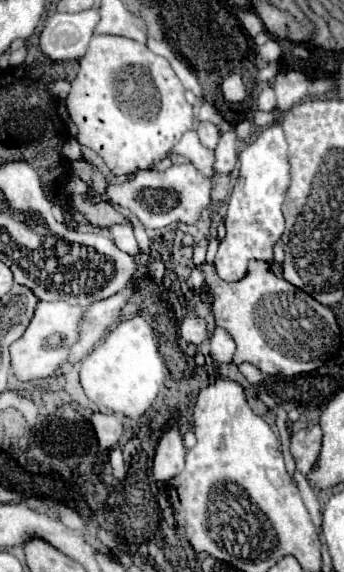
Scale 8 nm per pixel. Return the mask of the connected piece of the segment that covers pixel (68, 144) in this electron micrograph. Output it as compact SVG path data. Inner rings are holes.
M68 138L62 146L62 154L68 158L68 160L78 160L82 158L82 152L80 152L80 144L76 138Z

